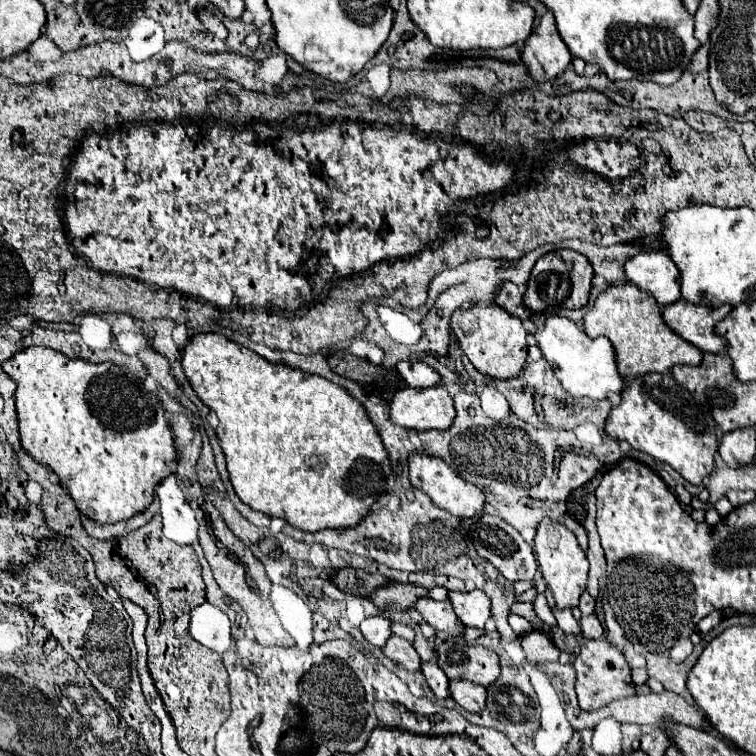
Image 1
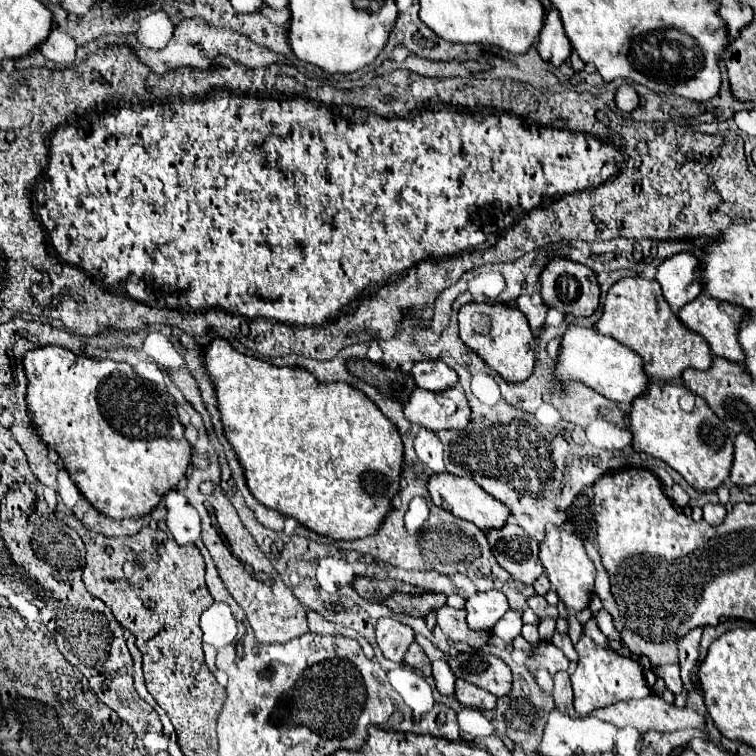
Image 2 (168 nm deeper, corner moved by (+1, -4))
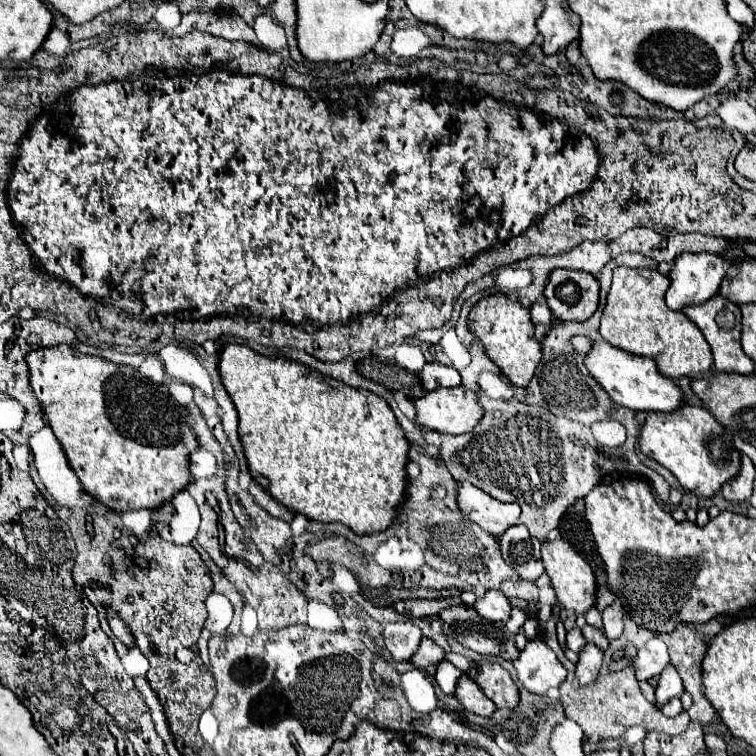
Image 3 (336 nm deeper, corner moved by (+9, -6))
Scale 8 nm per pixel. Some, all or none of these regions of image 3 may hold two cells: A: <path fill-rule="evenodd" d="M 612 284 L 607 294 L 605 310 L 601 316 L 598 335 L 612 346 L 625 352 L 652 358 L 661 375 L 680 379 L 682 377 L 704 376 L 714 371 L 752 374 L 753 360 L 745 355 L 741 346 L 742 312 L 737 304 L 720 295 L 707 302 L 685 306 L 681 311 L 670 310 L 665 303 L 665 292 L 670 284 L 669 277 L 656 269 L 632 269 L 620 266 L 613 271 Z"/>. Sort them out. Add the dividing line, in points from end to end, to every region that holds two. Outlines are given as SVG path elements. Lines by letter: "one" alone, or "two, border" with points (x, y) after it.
A: two, border (679, 311), (701, 332), (711, 352), (713, 369)

